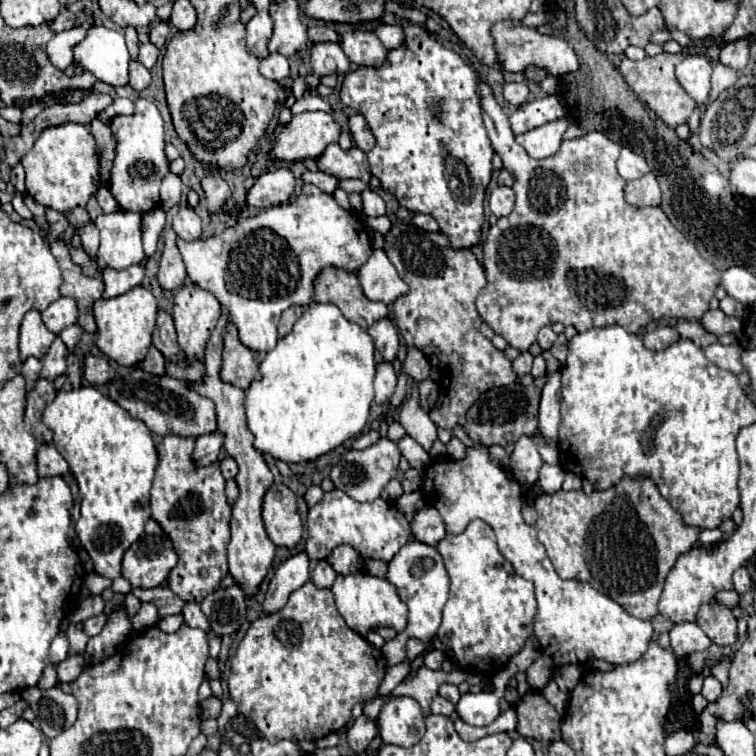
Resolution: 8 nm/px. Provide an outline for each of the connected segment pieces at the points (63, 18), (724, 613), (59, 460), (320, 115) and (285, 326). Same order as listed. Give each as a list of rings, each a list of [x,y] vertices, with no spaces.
[[[61,8],[59,16],[49,24],[53,32],[63,32],[63,30],[69,30],[75,26],[75,16],[67,10],[67,8]]]
[[[719,602],[701,606],[697,624],[711,638],[711,642],[719,646],[731,646],[737,640],[737,618]]]
[[[53,444],[39,446],[37,468],[39,468],[39,476],[65,476],[69,472],[69,464]]]
[[[301,112],[281,128],[273,156],[289,162],[319,158],[323,150],[339,140],[339,124],[327,112]]]
[[[291,306],[291,308],[287,308],[287,310],[283,312],[283,316],[281,316],[281,320],[279,320],[279,338],[287,336],[287,334],[291,332],[295,320],[303,314],[303,310],[305,310],[303,306]]]

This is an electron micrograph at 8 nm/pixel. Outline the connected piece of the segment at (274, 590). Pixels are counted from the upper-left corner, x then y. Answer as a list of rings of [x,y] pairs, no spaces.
[[[305,552],[293,554],[285,562],[281,562],[265,592],[263,614],[279,612],[287,604],[287,596],[293,590],[301,588],[307,580],[309,580],[309,558]]]

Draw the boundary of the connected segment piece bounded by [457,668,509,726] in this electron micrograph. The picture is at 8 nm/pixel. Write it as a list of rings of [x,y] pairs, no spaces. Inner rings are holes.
[[[503,668],[497,674],[497,680],[493,682],[495,684],[493,690],[477,692],[477,694],[471,694],[471,692],[463,694],[459,704],[457,704],[459,718],[463,718],[467,724],[473,724],[473,726],[487,726],[487,724],[491,724],[501,714],[499,702],[503,698],[507,682],[509,682],[507,676],[509,676],[509,672]]]

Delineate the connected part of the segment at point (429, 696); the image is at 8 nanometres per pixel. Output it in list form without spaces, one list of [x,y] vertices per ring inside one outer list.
[[[421,666],[411,680],[401,682],[395,690],[399,690],[399,694],[403,694],[403,696],[409,696],[409,698],[417,700],[423,714],[427,716],[431,700],[437,696],[439,686],[443,682],[447,682],[447,680],[449,680],[449,672],[441,672],[441,670],[433,672],[433,670],[425,668],[425,666]]]

